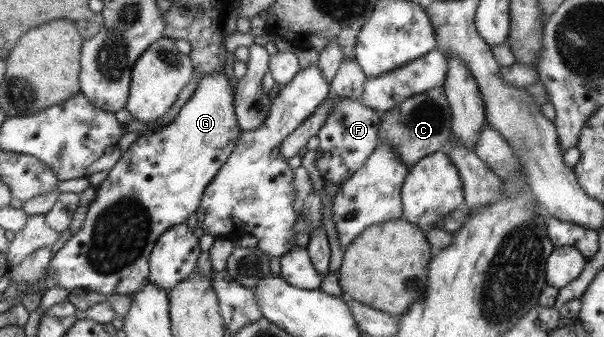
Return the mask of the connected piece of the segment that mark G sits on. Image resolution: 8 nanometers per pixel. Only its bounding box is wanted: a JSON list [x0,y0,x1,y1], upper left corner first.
[39,71,242,297]

